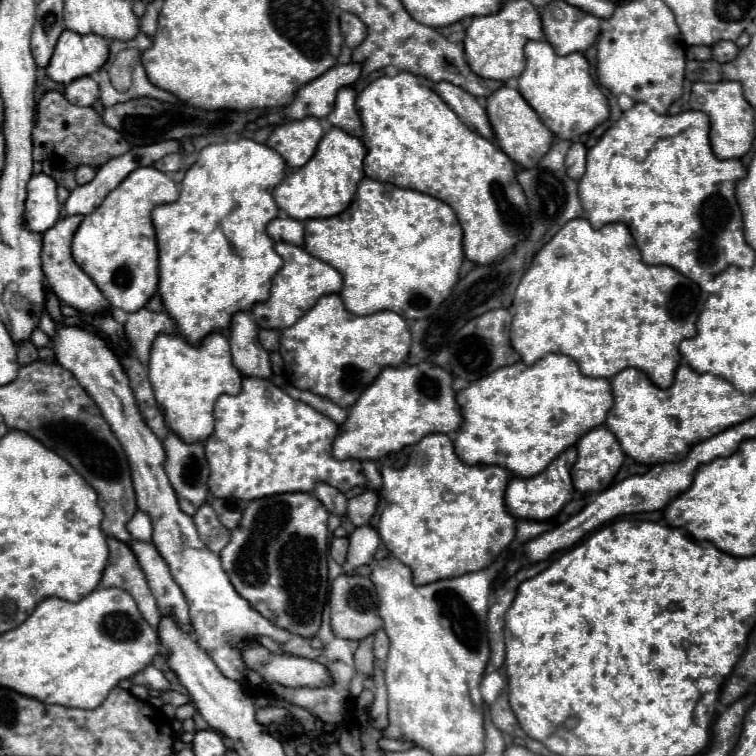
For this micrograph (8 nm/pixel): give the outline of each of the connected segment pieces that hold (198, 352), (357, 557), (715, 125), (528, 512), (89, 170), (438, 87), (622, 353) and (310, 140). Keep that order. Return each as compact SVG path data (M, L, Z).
M222 333L208 335L198 347L192 347L178 335L158 335L152 345L148 377L168 429L186 443L206 441L214 425L212 409L216 399L224 393L238 395L242 389L242 375L232 365L230 345Z
M368 523L362 527L356 527L354 533L350 535L350 549L348 549L348 557L344 563L344 571L354 573L360 565L370 563L378 551L380 543L382 543L380 535L374 527L370 527Z
M736 81L694 83L690 107L710 117L710 145L718 159L740 159L750 151L754 139L754 109L744 99L740 83Z
M568 447L536 477L528 479L514 477L506 489L506 507L510 509L510 513L514 513L514 517L518 519L532 519L532 521L546 521L558 515L562 507L570 501L574 491L570 481L570 467L574 465L574 461L576 461L576 447Z
M80 165L76 169L76 181L78 181L78 185L84 185L84 183L92 181L94 175L96 175L96 167L92 167L92 165Z
M448 81L436 83L434 91L446 101L446 105L450 105L454 109L454 113L458 113L458 117L462 119L464 125L470 125L470 129L474 129L478 135L494 141L494 133L488 123L486 111L482 105L478 105L474 95L470 95L462 87L456 87Z
M574 219L574 221L568 221L534 257L530 269L524 273L518 289L516 289L516 295L514 295L514 303L512 303L512 329L510 329L510 343L512 347L516 349L516 353L522 357L522 361L526 365L534 365L538 359L546 357L548 353L562 353L562 355L568 355L572 357L580 371L588 377L614 377L616 373L620 373L622 369L626 367L634 367L634 369L640 369L644 371L654 385L658 385L660 389L668 389L674 381L674 371L680 363L680 343L688 337L694 337L696 335L696 319L702 311L702 297L700 297L700 287L696 283L692 283L688 277L684 277L680 273L680 279L678 279L678 271L672 269L672 267L666 267L666 265L646 265L640 257L640 251L636 249L634 245L634 239L628 231L626 225L622 223L610 223L610 225L604 225L602 229L592 229L590 223L586 219Z
M306 117L302 121L292 121L288 125L276 127L270 133L266 145L282 155L288 167L302 167L314 155L322 135L324 129L320 121L314 117Z

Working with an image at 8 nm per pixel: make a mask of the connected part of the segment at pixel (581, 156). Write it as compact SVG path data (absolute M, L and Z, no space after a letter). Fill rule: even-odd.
M572 143L568 155L566 155L566 173L568 177L574 177L576 181L582 177L586 169L586 145L584 143Z

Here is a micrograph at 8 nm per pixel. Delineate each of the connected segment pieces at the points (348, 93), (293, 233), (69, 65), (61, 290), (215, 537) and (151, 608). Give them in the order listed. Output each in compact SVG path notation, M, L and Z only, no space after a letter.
M342 87L338 91L334 111L326 119L330 121L330 125L334 125L338 129L342 129L354 137L362 137L364 131L362 131L362 123L360 123L358 111L354 107L354 101L356 101L356 91L352 87Z
M276 217L268 223L268 235L274 241L286 241L292 245L302 245L304 225L292 217Z
M64 31L46 67L46 75L56 83L68 85L78 77L98 73L108 57L108 39L100 35L80 35L74 31Z
M70 215L70 217L62 217L58 219L58 223L48 229L44 233L44 245L42 245L42 269L48 281L48 287L60 297L62 303L78 309L80 313L86 315L94 315L100 313L102 309L108 309L108 301L104 299L104 295L100 293L100 289L94 285L94 281L90 281L90 277L86 277L86 273L82 273L82 269L76 265L76 261L72 259L70 253L70 245L72 245L72 237L80 225L84 217L82 215Z
M204 503L198 509L198 513L194 515L194 523L196 523L196 529L198 529L198 535L200 535L202 543L210 551L220 553L226 547L226 543L230 541L230 531L218 521L214 509L208 503Z
M108 537L108 549L110 549L110 559L104 569L104 577L102 577L100 585L118 587L118 589L124 589L126 593L130 593L132 599L136 601L142 617L150 623L150 627L154 631L158 631L162 615L156 607L156 599L150 593L150 587L146 583L146 577L138 565L134 553L130 551L130 547L126 543L120 543L112 537Z

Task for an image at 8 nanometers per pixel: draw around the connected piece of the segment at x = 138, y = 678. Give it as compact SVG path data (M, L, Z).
M148 665L140 673L136 673L132 677L132 685L144 685L148 689L168 689L168 681L166 681L164 673L152 665Z

